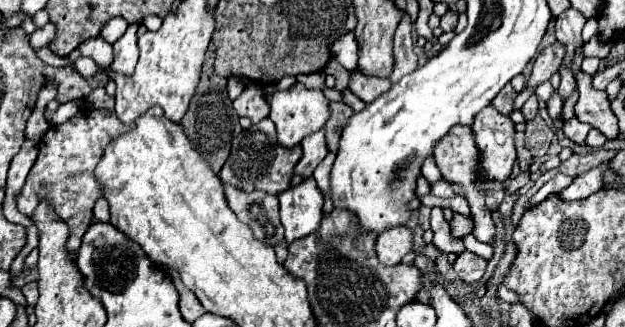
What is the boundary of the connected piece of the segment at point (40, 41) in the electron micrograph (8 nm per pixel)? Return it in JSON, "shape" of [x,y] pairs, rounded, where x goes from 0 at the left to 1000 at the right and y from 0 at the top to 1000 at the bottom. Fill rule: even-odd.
{"shape":[[[75,67],[69,86],[62,86],[53,110],[50,110],[50,141],[59,153],[66,141],[75,141],[85,116],[88,116],[88,73],[85,67]]]}

